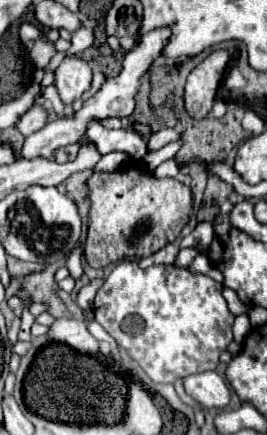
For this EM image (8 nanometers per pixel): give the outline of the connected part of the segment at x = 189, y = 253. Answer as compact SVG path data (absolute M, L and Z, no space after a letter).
M183 248L183 250L179 252L177 260L175 260L175 266L179 266L179 268L187 268L187 266L193 262L193 258L195 258L197 254L199 254L199 252L197 252L195 248Z

